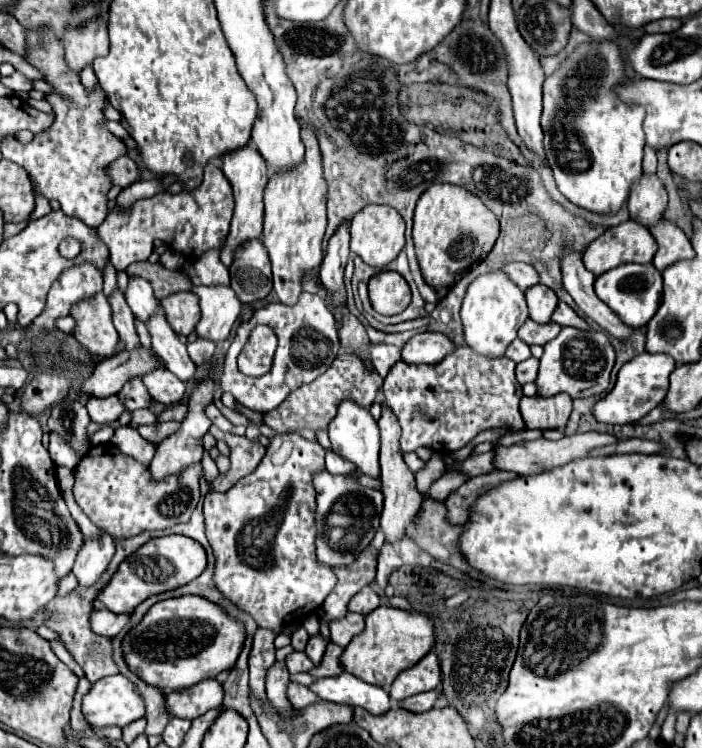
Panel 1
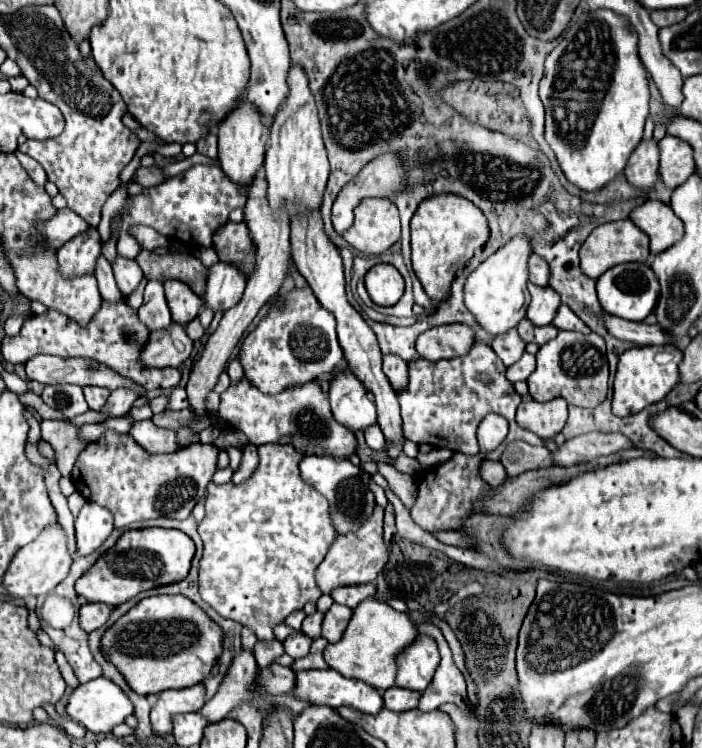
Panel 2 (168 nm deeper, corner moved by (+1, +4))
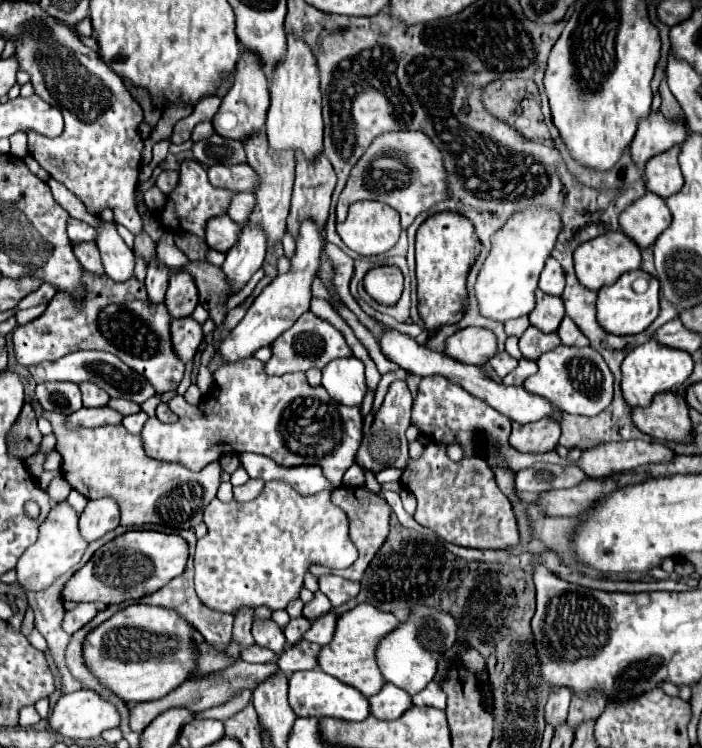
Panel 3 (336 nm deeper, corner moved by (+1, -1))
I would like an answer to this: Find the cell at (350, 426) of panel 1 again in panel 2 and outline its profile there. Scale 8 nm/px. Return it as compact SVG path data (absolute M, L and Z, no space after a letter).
M346 368L340 370L330 382L330 408L336 422L354 434L366 432L378 422L376 406L368 400L366 388Z

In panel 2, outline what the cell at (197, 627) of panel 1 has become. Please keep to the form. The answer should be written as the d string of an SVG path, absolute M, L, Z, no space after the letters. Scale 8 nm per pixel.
M150 596L124 614L102 638L102 652L138 694L190 688L204 682L222 654L224 630L186 596Z

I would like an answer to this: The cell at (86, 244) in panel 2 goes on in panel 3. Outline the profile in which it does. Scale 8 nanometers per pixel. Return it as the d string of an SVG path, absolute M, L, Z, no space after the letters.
M68 217L68 235L70 235L70 241L72 243L78 243L78 241L94 241L96 239L96 229L90 227L84 221L78 221L74 217Z

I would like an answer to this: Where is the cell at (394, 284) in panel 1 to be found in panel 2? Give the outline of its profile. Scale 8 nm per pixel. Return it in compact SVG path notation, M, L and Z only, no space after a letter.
M392 264L372 266L364 282L372 302L378 306L394 306L404 294L404 278Z

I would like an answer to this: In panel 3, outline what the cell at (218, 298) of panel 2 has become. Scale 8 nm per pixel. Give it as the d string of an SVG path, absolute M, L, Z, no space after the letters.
M244 223L232 251L226 253L222 271L226 273L232 293L238 293L248 279L262 267L266 255L266 235L262 227Z

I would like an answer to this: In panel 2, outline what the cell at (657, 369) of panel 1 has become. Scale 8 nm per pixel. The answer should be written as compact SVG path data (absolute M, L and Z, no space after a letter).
M674 345L634 346L620 356L616 378L614 378L614 396L612 396L612 414L632 416L644 410L650 404L664 400L664 396L678 384L678 364L682 360L682 351Z

